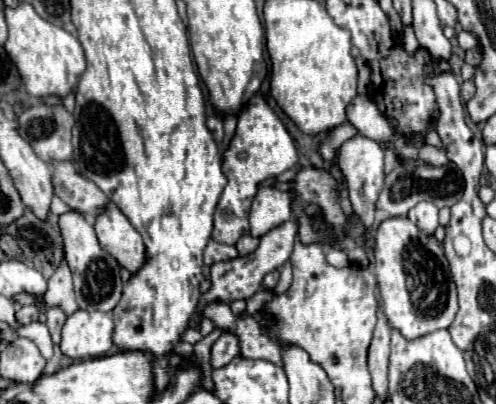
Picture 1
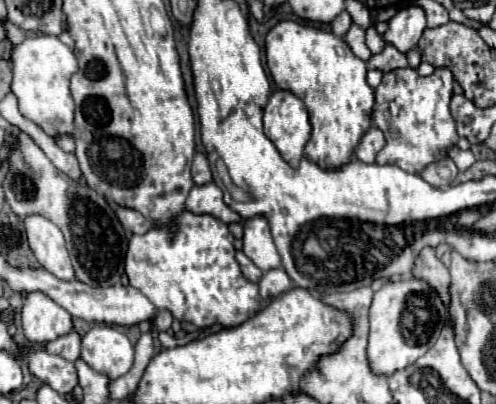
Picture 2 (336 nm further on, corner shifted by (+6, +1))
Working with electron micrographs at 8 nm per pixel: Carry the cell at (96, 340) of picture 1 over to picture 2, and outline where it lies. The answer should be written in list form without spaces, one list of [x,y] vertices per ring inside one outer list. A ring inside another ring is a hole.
[[[94,326],[82,338],[82,360],[108,380],[116,380],[134,366],[134,346],[124,332]]]

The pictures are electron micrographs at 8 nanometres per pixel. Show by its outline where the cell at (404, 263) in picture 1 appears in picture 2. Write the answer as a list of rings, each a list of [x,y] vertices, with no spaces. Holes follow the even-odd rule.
[[[418,278],[392,280],[384,284],[370,306],[370,336],[368,336],[368,362],[374,374],[390,376],[396,370],[412,366],[434,342],[446,326],[446,308],[440,296]]]

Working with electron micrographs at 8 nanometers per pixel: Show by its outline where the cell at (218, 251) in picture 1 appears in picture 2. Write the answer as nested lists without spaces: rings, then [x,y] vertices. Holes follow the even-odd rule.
[[[184,210],[178,218],[180,232],[176,232],[174,226],[160,226],[142,236],[132,236],[126,252],[126,274],[130,278],[130,286],[138,288],[158,310],[168,310],[172,318],[188,322],[194,328],[208,328],[214,324],[220,324],[224,328],[240,326],[242,322],[258,314],[264,300],[258,294],[258,284],[244,278],[234,258],[234,238],[228,232],[228,226],[214,216],[196,216],[188,210]]]

